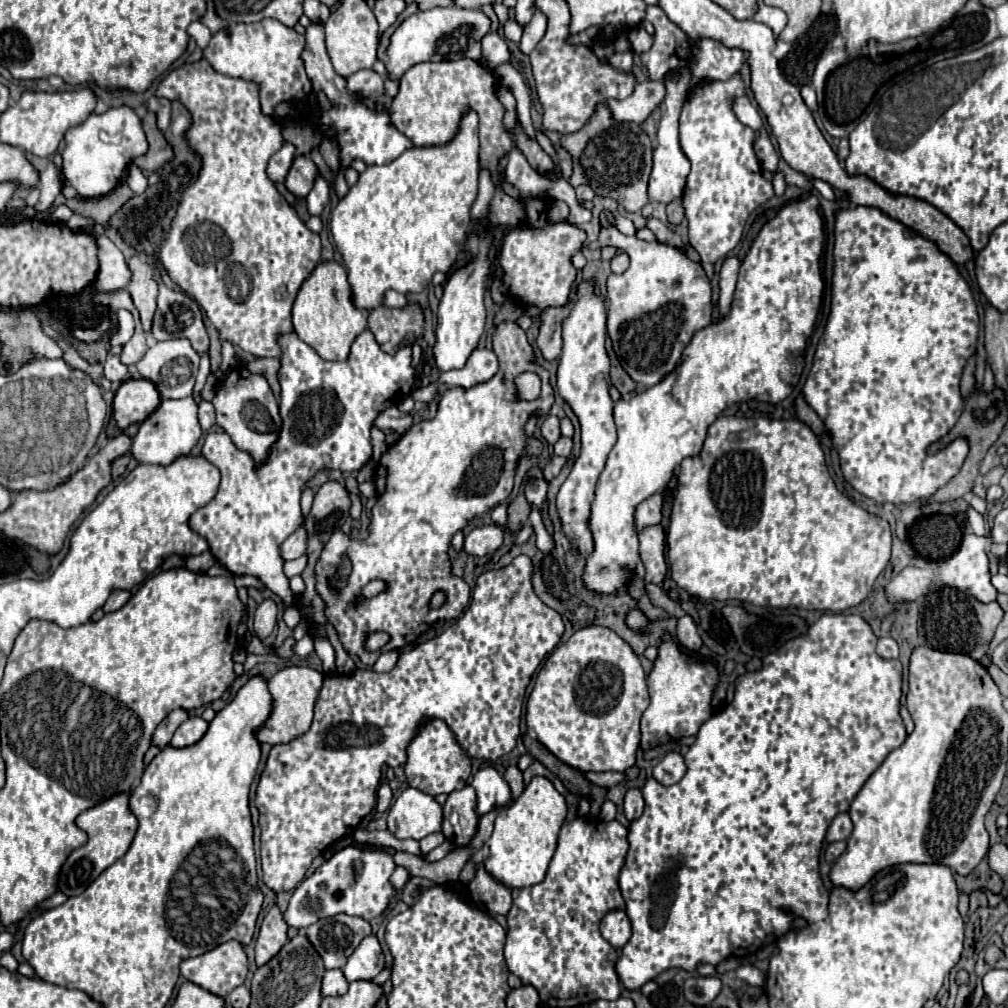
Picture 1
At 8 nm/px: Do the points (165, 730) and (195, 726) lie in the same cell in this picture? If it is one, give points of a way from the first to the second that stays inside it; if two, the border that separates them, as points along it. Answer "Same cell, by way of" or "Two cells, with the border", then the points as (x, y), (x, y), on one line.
Two cells, with the border (170, 744), (171, 738), (174, 736), (176, 729), (178, 729), (178, 727), (182, 723), (184, 723), (184, 721), (187, 721), (190, 717)

